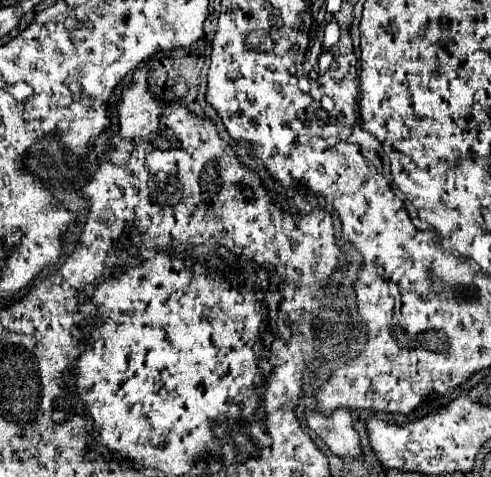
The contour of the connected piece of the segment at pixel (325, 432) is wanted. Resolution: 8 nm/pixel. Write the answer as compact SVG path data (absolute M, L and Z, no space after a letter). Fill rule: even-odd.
M337 410L333 418L323 412L305 412L307 426L341 458L361 458L363 448L359 432L353 428L353 418L347 410Z

